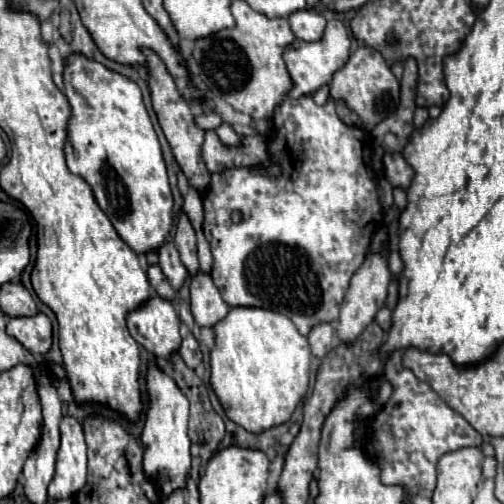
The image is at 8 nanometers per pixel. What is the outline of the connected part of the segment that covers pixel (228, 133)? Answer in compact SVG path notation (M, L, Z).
M221 123L217 129L215 129L215 133L217 133L217 137L221 139L221 143L223 145L229 145L229 147L241 147L243 143L243 137L241 135L237 135L235 131L233 131L233 127L229 125L229 123Z

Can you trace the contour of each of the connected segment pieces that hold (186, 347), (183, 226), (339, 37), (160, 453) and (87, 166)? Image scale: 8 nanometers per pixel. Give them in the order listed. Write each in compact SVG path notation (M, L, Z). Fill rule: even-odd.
M189 335L187 339L183 339L181 349L179 349L179 355L187 363L187 367L197 369L197 365L201 363L201 349L199 349L199 343L197 343L197 339L193 335Z
M183 213L177 229L175 229L175 245L181 253L181 263L185 265L185 269L189 271L189 275L197 275L199 273L199 261L197 261L197 243L195 243L195 231L187 219L187 215Z
M331 19L327 21L327 27L325 27L325 35L319 43L303 43L303 41L295 41L291 45L291 49L285 51L285 63L287 63L287 69L291 73L291 79L293 79L293 89L289 91L291 97L301 97L301 95L309 95L309 93L315 93L321 85L329 83L333 73L339 71L347 57L349 57L349 49L351 49L351 37L349 37L349 31L347 27L337 21L337 19Z
M151 363L147 371L147 393L149 393L149 409L147 421L141 435L143 443L143 469L147 477L155 483L155 489L161 493L165 501L173 491L185 489L187 477L191 471L191 455L189 455L189 437L187 437L187 419L189 419L189 401L179 391L173 379L169 379L155 363Z
M83 55L69 57L63 79L73 105L65 147L69 171L91 185L97 205L135 253L159 251L173 227L173 193L141 89L131 79ZM77 99L83 101L83 111L77 107ZM91 109L93 119L83 119L81 115L87 115Z

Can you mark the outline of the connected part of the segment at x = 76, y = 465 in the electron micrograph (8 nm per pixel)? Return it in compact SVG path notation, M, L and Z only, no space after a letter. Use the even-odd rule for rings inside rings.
M73 417L61 421L61 447L57 455L55 479L49 485L51 499L69 499L85 487L87 479L87 445L81 423Z

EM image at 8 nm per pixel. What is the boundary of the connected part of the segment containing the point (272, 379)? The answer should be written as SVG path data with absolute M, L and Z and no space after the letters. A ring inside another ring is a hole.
M231 307L227 317L221 319L213 329L215 349L211 351L211 387L225 415L251 433L259 433L287 423L309 387L311 351L307 339L295 329L291 319L269 309Z

